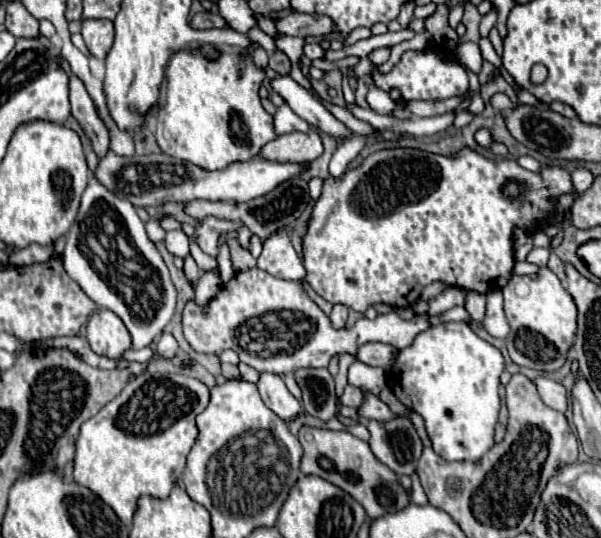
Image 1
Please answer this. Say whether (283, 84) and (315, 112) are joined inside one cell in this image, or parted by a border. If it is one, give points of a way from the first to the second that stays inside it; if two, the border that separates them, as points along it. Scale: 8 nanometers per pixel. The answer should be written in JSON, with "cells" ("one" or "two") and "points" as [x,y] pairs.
{"cells":"one","points":[[301,100]]}

